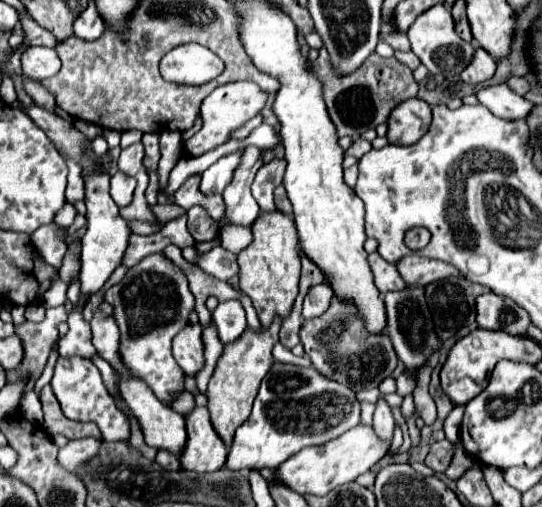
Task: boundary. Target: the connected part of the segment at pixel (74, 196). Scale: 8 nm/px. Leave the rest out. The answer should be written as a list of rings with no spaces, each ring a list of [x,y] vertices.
[[[61,154],[68,167],[67,186],[65,190],[65,197],[67,202],[73,203],[76,201],[84,201],[85,190],[83,180],[80,176],[80,166],[69,159],[67,156]]]

